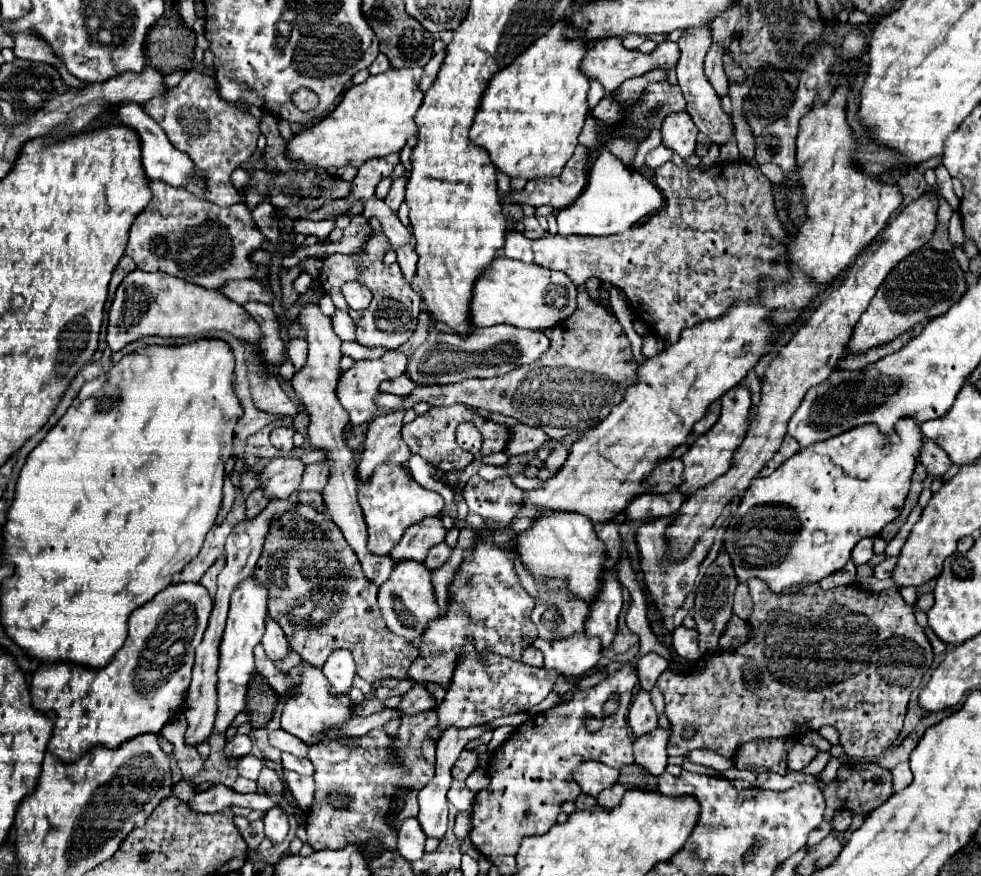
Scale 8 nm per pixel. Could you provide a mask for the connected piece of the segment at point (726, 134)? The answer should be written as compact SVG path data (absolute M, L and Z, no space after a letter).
M700 25L700 27L692 27L692 29L684 29L682 37L678 39L682 57L676 65L676 73L678 73L678 85L684 93L686 99L686 111L690 113L692 121L698 125L698 129L716 145L722 145L730 139L732 135L732 125L730 125L730 117L722 111L720 107L720 97L716 95L716 91L712 89L712 85L708 83L708 79L704 77L704 57L706 51L712 45L712 35L710 35L710 27L708 25Z

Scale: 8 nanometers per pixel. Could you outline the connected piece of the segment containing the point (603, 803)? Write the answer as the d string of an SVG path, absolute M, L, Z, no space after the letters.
M616 783L616 785L608 787L608 789L604 789L604 791L596 797L596 801L598 801L598 805L600 805L600 807L612 809L612 807L620 805L624 791L626 791L626 787L624 787L624 785L620 785L620 783Z

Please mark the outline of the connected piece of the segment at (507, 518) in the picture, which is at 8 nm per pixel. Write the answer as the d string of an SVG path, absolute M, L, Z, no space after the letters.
M474 475L466 483L462 495L470 511L502 525L510 523L522 505L522 489L518 489L510 477L486 481L480 475Z

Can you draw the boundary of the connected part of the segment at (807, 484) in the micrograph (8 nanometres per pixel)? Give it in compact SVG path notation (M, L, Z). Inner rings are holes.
M900 419L896 431L900 441L896 445L890 443L880 447L884 437L878 427L862 425L808 449L800 449L772 475L756 477L744 493L724 533L724 551L730 555L736 579L746 583L750 577L756 577L764 581L772 593L798 593L804 585L818 583L830 573L842 571L860 539L876 537L900 515L910 491L910 479L922 447L922 433L912 419Z

